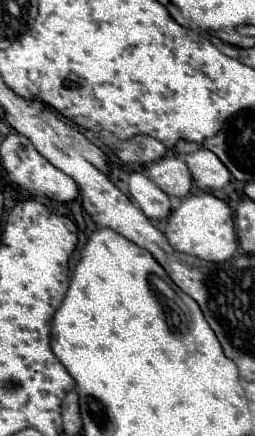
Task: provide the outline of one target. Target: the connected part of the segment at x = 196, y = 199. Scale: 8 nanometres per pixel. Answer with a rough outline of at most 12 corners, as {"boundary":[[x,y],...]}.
{"boundary":[[211,193],[167,217],[173,249],[205,261],[237,251],[233,211]]}

